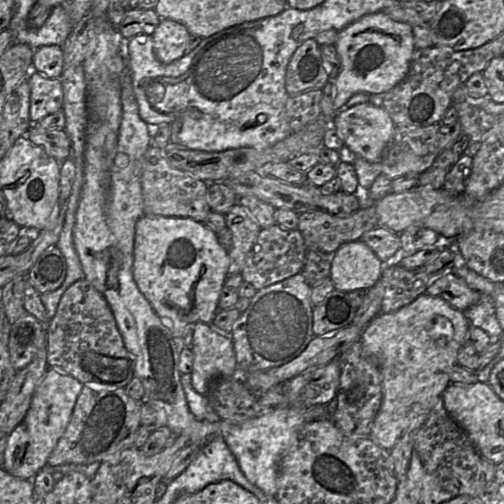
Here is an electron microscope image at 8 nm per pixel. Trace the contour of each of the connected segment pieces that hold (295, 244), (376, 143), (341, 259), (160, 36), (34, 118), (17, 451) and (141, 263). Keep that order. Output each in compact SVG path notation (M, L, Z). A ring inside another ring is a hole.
M278 225L261 229L257 239L248 252L240 275L243 281L260 290L301 273L307 248L300 231L286 230Z
M360 103L339 110L334 118L334 128L355 155L368 162L379 162L396 124L383 106Z
M362 241L343 244L332 254L330 279L334 289L341 292L366 291L375 285L384 264Z
M161 19L151 35L157 60L169 64L184 56L190 35L183 24Z
M39 72L27 76L30 86L29 119L35 124L63 109L62 83L58 78L47 78Z
M49 366L34 390L27 413L8 435L3 452L4 469L8 473L34 481L34 476L47 463L50 453L64 433L83 386L73 376Z
M143 215L135 225L133 248L133 279L156 315L171 331L180 353L183 337L196 323L210 324L218 309L220 293L229 266L228 252L218 242L217 235L202 223L185 217Z

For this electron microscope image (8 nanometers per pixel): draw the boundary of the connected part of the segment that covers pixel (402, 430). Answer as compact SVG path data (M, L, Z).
M423 294L395 312L377 315L363 329L360 338L363 351L378 366L382 380L381 405L369 436L376 444L390 451L403 434L415 433L423 425L432 407L451 383L449 374L457 363L459 350L465 345L470 325L463 311L453 308L443 299Z

